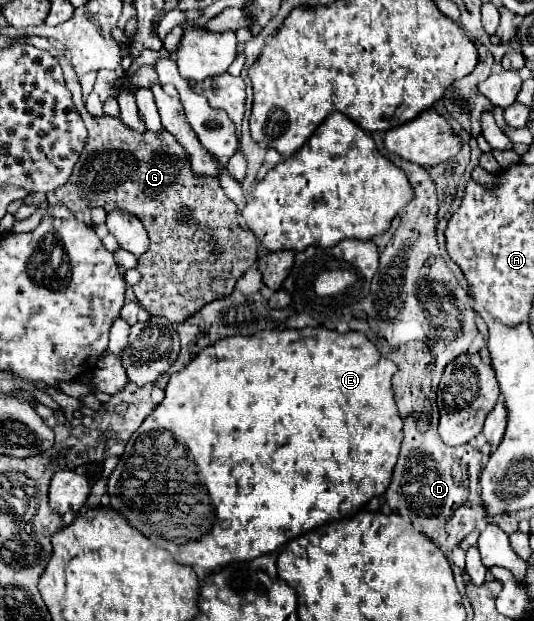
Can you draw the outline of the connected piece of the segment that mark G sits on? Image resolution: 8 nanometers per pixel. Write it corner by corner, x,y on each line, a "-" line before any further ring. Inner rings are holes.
25,36
22,43
35,46
50,52
59,59
63,70
63,76
67,81
69,91
73,93
73,101
77,105
77,111
81,113
85,127
89,131
87,145
79,157
79,163
75,165
69,181
47,193
49,205
67,205
71,215
83,213
93,207
103,207
105,211
111,209
125,209
141,219
149,233
149,251
139,257
137,271
141,273
141,281
133,287
137,301
155,317
167,317
173,323
181,323
187,317
191,317
195,311
199,311
205,303
215,301
219,297
225,297
233,291
235,281
253,265
257,263
257,239
251,231
245,229
233,229
233,211
235,203
223,193
219,181
215,177
197,177
189,165
189,153
177,145
177,139
169,131
153,133
137,133
129,129
121,117
111,117
111,115
101,115
101,117
91,117
85,115
85,107
81,101
81,87
77,81
77,75
73,71
71,60
65,48
58,41
50,41
40,36
-
213,241
221,241
225,245
225,253
221,257
209,257
209,245

